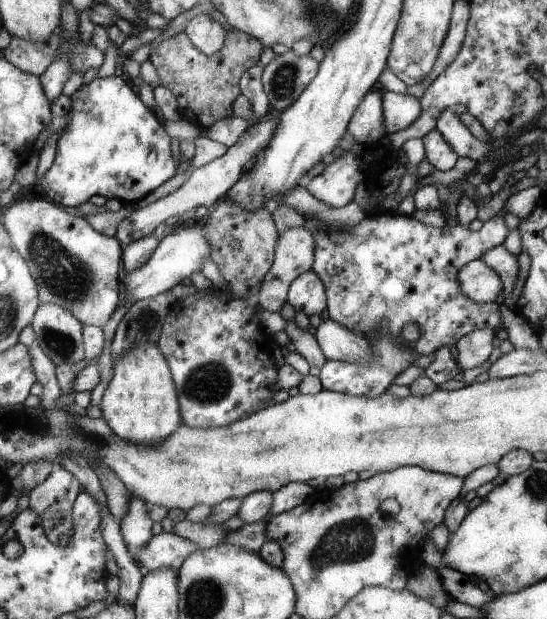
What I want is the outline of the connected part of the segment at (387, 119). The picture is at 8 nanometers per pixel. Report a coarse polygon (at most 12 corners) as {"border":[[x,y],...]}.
{"border":[[385,90],[382,115],[387,135],[419,118],[420,99]]}

